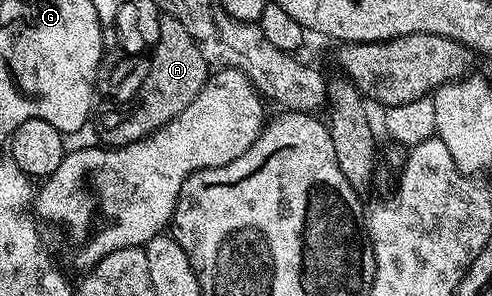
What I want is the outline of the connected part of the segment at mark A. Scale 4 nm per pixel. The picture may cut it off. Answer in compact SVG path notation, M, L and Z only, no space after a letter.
M170 17L160 18L159 29L160 36L149 55L151 64L145 67L144 80L135 95L120 102L120 107L105 112L99 119L97 139L108 148L124 147L146 139L173 121L173 117L177 117L177 113L181 113L181 109L185 109L185 105L189 105L189 101L193 101L193 97L197 97L207 83L209 64L205 57L201 57L201 49L189 29L185 29L181 21Z

